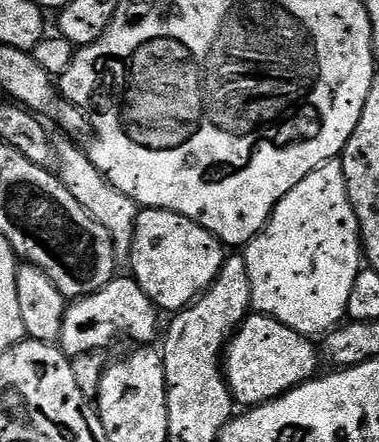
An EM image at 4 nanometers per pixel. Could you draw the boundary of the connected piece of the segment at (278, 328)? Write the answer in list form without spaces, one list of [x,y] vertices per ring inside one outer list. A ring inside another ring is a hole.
[[[254,312],[237,326],[223,354],[225,382],[234,402],[241,407],[256,407],[283,396],[305,381],[318,376],[319,349],[306,334],[295,331],[273,317]]]

